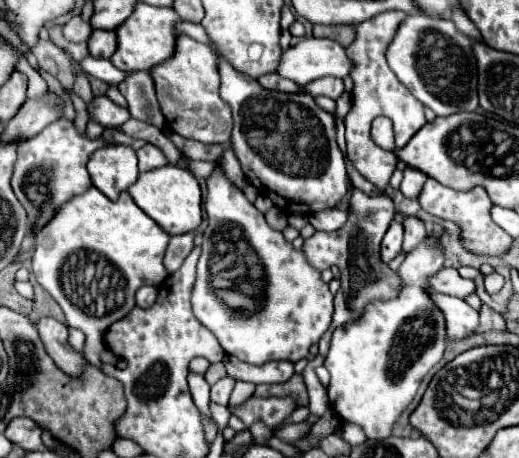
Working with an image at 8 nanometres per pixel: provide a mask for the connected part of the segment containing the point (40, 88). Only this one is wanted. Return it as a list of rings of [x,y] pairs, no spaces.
[[[21,59],[19,65],[17,65],[17,69],[29,77],[29,89],[27,89],[27,97],[29,97],[29,99],[37,99],[37,95],[45,95],[47,83],[45,83],[45,79],[27,63],[27,59]]]

